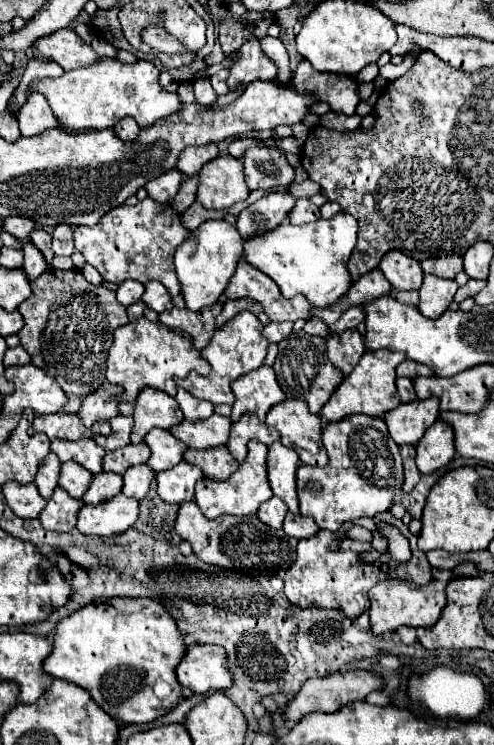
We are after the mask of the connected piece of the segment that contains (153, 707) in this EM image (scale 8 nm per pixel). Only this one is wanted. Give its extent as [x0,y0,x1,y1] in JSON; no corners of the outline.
[43,597,185,723]

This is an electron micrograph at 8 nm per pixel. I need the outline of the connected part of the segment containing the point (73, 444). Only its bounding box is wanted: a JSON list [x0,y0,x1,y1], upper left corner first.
[51,439,105,473]

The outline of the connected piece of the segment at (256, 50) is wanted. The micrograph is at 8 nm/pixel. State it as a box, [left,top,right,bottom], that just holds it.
[227,37,277,89]

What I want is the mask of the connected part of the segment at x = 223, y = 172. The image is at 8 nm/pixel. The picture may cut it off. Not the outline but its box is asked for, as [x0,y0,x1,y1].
[197,157,249,209]

